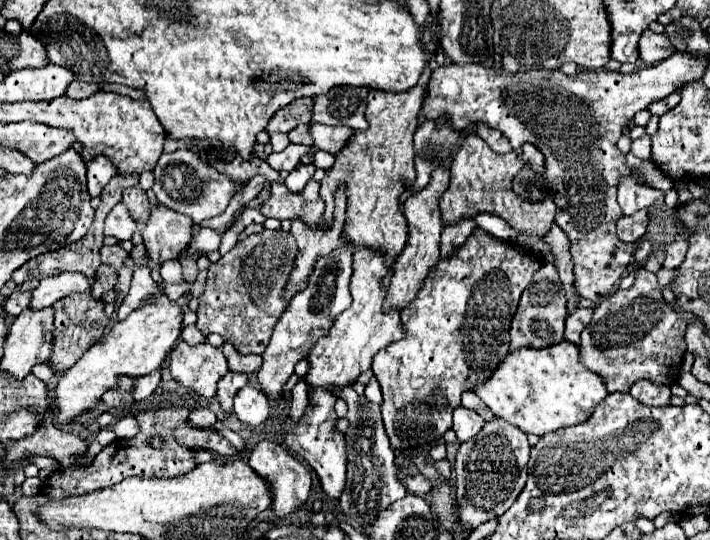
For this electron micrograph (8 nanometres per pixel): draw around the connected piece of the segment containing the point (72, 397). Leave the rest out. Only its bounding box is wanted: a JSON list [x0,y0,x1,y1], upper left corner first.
[55,269,189,425]

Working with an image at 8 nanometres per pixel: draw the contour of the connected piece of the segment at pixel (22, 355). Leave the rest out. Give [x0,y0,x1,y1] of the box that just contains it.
[1,307,55,379]

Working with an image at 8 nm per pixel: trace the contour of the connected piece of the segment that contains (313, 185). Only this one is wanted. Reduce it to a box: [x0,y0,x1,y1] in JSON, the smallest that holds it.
[259,179,325,225]

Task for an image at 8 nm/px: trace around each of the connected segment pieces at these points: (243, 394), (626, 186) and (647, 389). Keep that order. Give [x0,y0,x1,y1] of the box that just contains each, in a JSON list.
[[235,385,269,427],[619,175,664,215],[629,379,671,407]]

